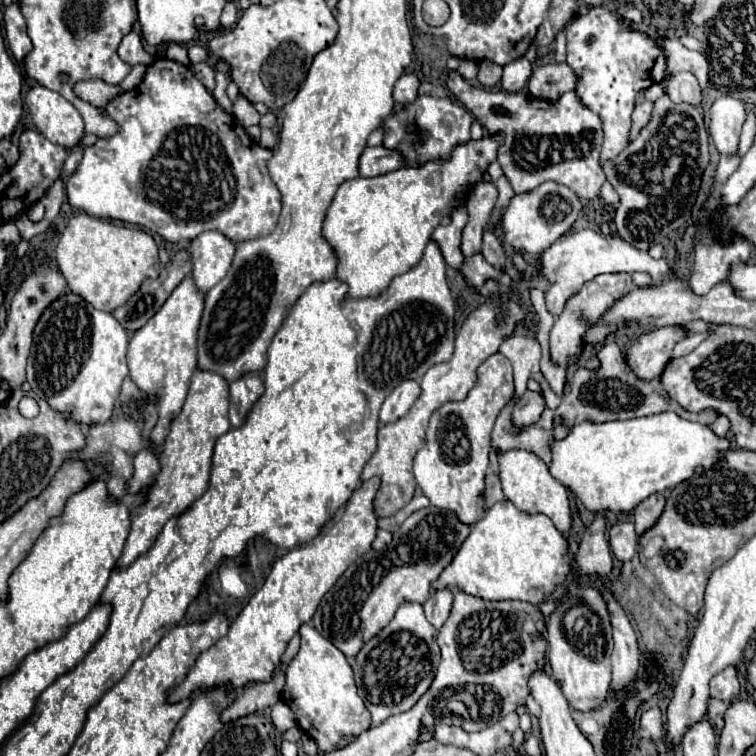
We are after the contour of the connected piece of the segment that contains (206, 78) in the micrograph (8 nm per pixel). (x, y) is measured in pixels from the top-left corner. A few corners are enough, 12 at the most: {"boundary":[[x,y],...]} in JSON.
{"boundary":[[207,62],[189,64],[195,78],[209,92],[215,89],[215,71]]}

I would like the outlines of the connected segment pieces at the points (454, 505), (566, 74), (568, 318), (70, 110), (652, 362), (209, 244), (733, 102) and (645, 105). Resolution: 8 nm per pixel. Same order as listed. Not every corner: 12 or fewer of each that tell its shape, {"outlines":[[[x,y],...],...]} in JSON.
{"outlines":[[[493,354],[463,402],[433,412],[413,474],[431,506],[473,526],[511,362]],[[567,62],[545,64],[531,74],[527,90],[557,100],[577,84]],[[631,274],[597,276],[551,330],[551,358],[573,364],[581,332],[617,296],[633,290]],[[37,84],[25,104],[37,130],[75,148],[83,118],[61,94]],[[661,326],[635,336],[627,366],[651,380],[673,358],[673,346],[689,334]],[[217,230],[189,246],[193,280],[209,292],[231,268],[235,242]],[[733,96],[711,106],[719,154],[737,154],[745,106]],[[653,102],[637,104],[633,112],[633,138],[651,120]]]}

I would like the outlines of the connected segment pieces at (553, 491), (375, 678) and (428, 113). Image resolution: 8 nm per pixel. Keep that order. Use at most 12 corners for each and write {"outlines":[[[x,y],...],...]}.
{"outlines":[[[527,450],[497,454],[503,494],[569,536],[567,488]],[[405,602],[351,668],[371,728],[429,690],[441,654]],[[419,96],[383,120],[383,146],[409,168],[449,160],[473,116]]]}

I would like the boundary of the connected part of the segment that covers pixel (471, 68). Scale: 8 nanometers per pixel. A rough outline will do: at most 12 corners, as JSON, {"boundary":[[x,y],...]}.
{"boundary":[[463,60],[457,70],[465,80],[477,76],[473,60]]}

